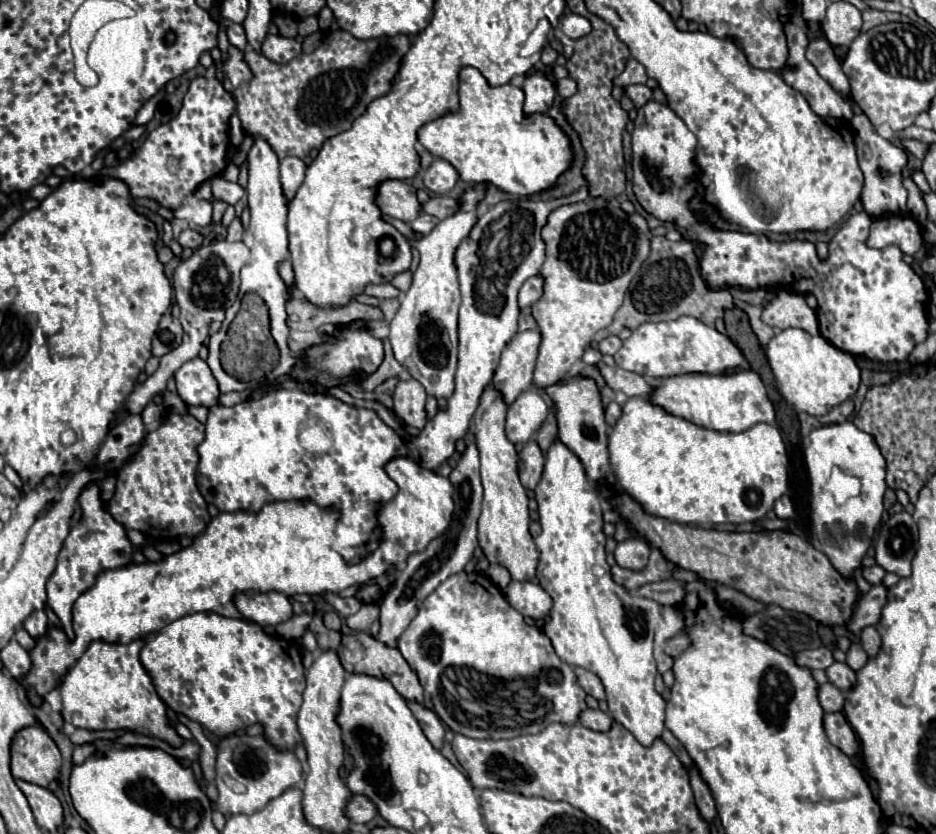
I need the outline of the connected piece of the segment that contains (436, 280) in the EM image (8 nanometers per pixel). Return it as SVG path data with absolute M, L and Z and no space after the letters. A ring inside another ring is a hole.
M475 185L459 201L461 207L451 217L443 219L429 235L415 243L421 253L421 263L413 273L413 283L407 293L401 295L401 305L391 321L389 341L395 359L407 367L413 379L417 379L427 395L435 399L447 399L455 391L455 367L457 367L457 311L461 305L457 271L453 263L455 249L469 235L477 221L477 203L483 199L483 187Z

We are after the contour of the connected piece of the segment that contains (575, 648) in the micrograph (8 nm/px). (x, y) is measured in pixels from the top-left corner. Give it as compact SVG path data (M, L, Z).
M555 441L545 457L545 471L535 487L535 497L539 503L539 523L541 535L535 539L541 553L537 577L541 587L553 597L551 619L545 625L545 633L553 643L555 653L561 661L569 665L585 667L599 675L605 685L609 713L613 721L623 725L633 733L633 737L649 747L655 739L661 737L665 725L665 701L655 691L653 681L657 675L655 657L653 657L653 633L661 619L661 607L657 601L643 599L639 595L627 593L621 585L613 583L609 565L605 561L605 533L603 533L603 513L601 501L595 485L589 483L581 461L561 443Z

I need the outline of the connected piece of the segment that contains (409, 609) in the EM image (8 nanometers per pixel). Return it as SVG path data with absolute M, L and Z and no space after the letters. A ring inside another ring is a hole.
M469 431L467 447L465 447L455 471L449 475L449 481L455 487L455 493L453 493L453 499L455 499L453 523L443 537L433 539L427 545L425 551L413 553L407 559L405 569L399 571L397 581L393 583L393 587L385 593L385 597L379 603L379 607L381 607L381 619L379 619L381 629L375 635L375 639L399 639L399 635L407 629L407 625L415 617L423 599L429 593L433 593L437 589L437 585L443 583L449 575L455 575L455 573L463 571L463 567L473 557L473 551L477 547L477 519L479 519L479 513L481 513L481 499L483 499L483 487L481 487L481 479L479 479L479 451L475 449L475 439L473 437L475 435Z

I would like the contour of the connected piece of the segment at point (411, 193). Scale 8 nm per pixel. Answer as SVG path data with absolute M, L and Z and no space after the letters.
M395 179L379 185L377 205L385 215L401 219L405 223L411 223L415 217L423 215L423 203L417 199L417 189Z

